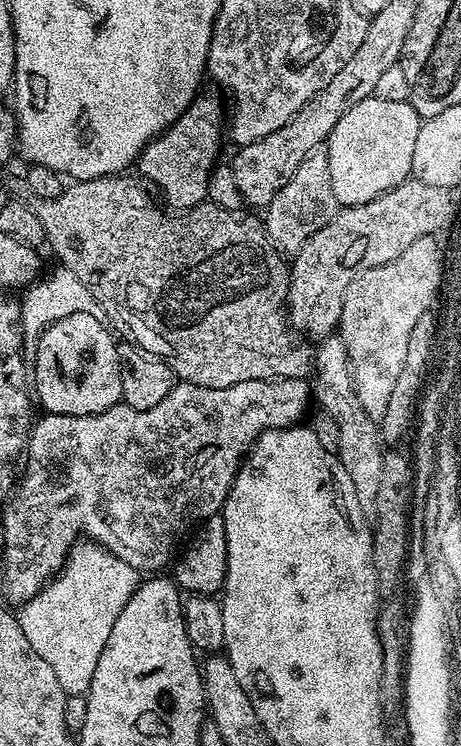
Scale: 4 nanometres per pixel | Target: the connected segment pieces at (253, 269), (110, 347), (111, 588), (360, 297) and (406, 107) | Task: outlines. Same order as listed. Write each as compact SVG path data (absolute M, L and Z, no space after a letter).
M121 174L93 180L78 180L69 183L58 198L38 198L37 195L25 197L25 204L30 206L30 210L34 210L34 214L38 214L47 247L52 247L53 254L60 259L59 263L89 287L91 294L94 294L94 298L101 303L105 317L113 316L132 335L129 337L135 343L150 350L150 354L158 354L162 357L170 366L177 381L207 388L225 388L226 386L238 386L238 382L305 379L314 368L314 348L307 339L297 335L292 325L288 323L290 264L285 253L281 252L269 238L263 219L259 215L251 216L246 212L248 210L223 209L222 206L211 202L199 204L179 214L169 214L158 203L157 197L155 195L152 197L147 192L149 189L135 175L133 176Z
M74 313L69 317L64 317L61 320L54 321L51 325L45 328L40 336L40 339L35 341L34 348L36 348L36 372L34 368L34 396L40 404L44 407L45 413L53 412L54 414L66 414L67 416L89 416L90 414L102 414L102 410L110 410L114 405L121 403L122 400L122 374L120 373L120 363L118 362L118 350L116 345L118 343L117 337L114 338L108 333L107 323L98 318L92 318L90 314Z
M77 542L64 567L55 577L41 588L34 598L19 605L18 619L22 626L22 634L35 652L53 669L58 677L58 686L62 686L65 696L83 696L90 690L90 682L94 682L94 669L98 667L98 658L102 658L102 650L106 646L106 638L110 638L110 630L114 630L114 622L118 622L118 614L126 606L126 602L136 593L142 583L141 573L134 566L126 566L122 558L110 554L106 549L91 542Z
M395 260L394 262L386 262L382 266L374 266L365 272L360 272L350 282L350 286L346 286L346 298L342 302L342 318L340 319L338 335L344 340L344 345L348 351L348 362L352 369L356 393L362 402L362 408L366 410L366 414L371 420L378 422L386 414L386 402L390 402L390 394L394 390L394 382L398 382L398 374L402 374L402 366L406 362L408 344L414 340L413 336L416 327L421 322L420 312L424 312L424 304L428 304L428 296L432 296L432 288L436 288L436 272L440 272L440 264L399 264Z
M373 94L358 102L358 106L350 106L350 110L338 118L338 126L334 126L326 141L330 183L334 186L337 205L370 202L409 179L414 162L414 142L418 142L421 123L422 117L407 100L390 102Z

